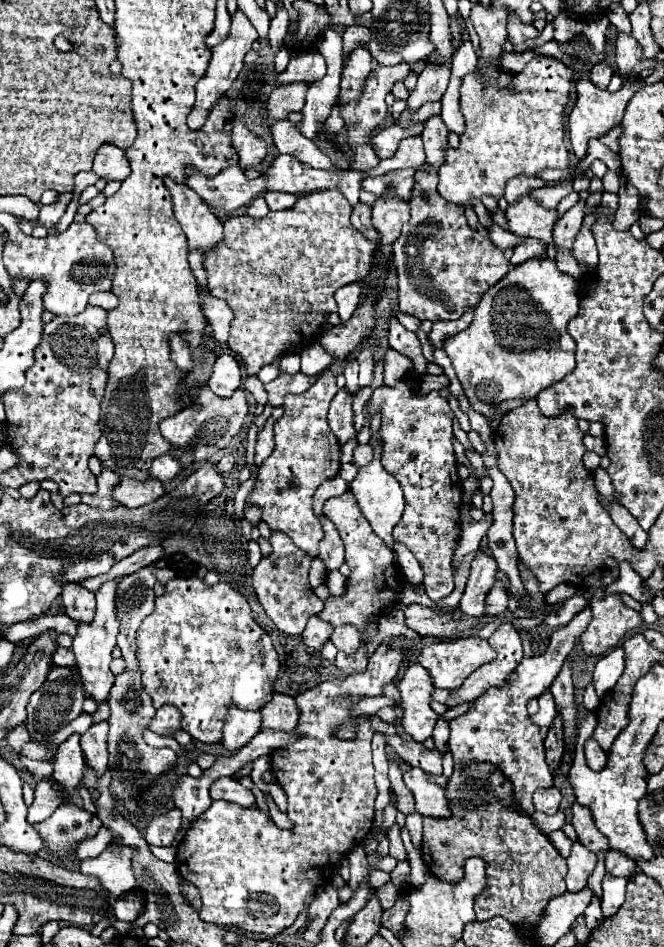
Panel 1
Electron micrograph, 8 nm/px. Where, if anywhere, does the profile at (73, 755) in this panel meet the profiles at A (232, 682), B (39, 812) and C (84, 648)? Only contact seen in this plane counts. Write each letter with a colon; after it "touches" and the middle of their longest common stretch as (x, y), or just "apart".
A: apart
B: touches (58, 786)
C: apart

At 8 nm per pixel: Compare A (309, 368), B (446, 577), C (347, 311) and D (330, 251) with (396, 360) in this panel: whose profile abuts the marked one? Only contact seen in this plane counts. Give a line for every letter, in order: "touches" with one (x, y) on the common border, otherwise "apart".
A: apart
B: touches (395, 383)
C: apart
D: apart

